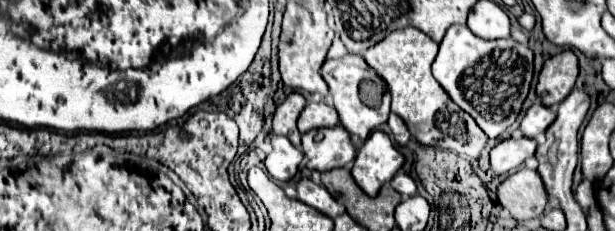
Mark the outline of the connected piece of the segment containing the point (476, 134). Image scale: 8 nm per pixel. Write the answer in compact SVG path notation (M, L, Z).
M408 26L404 30L394 30L392 34L388 34L382 42L368 48L362 58L386 82L388 92L392 96L392 112L404 120L412 138L416 138L424 146L452 150L458 156L478 160L488 138L478 128L476 120L462 112L462 108L458 108L450 100L450 96L442 92L442 86L434 80L430 66L436 54L438 44L424 32Z

